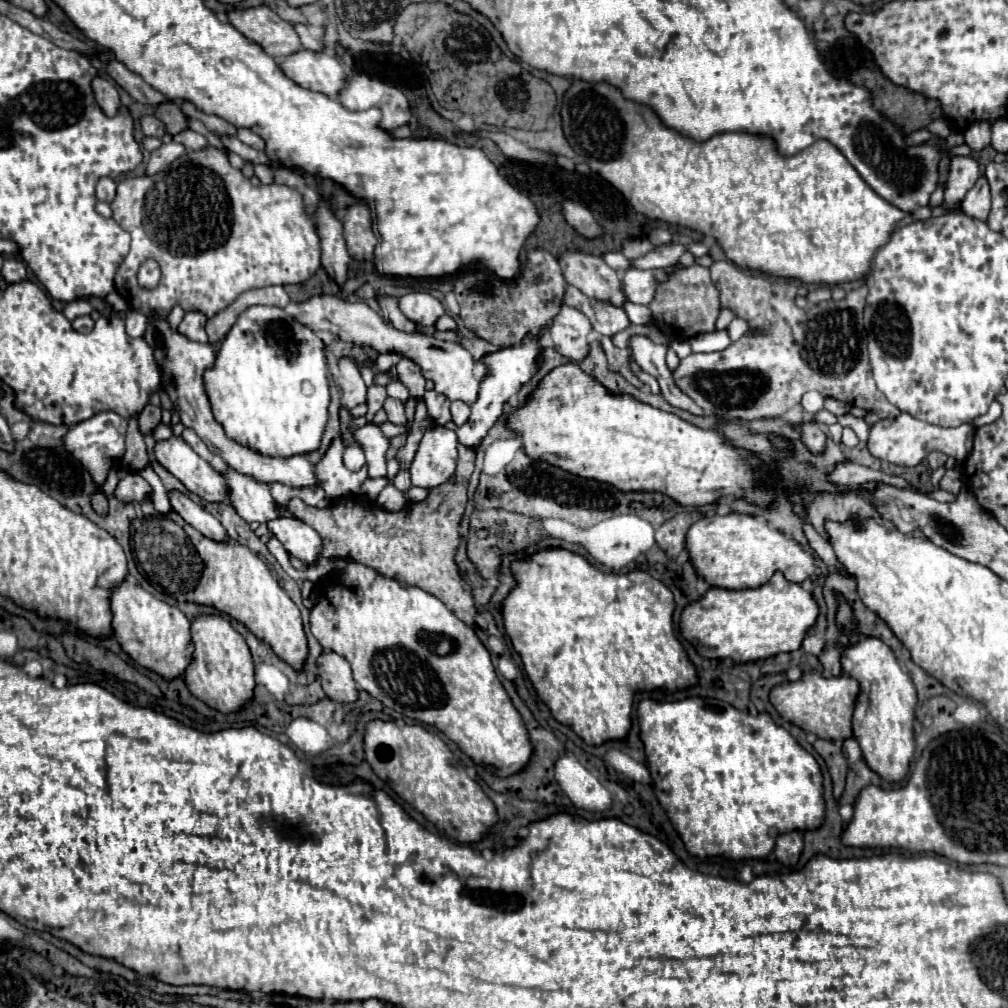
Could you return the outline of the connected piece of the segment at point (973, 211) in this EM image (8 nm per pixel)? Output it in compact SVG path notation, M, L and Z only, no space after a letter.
M984 176L978 178L978 182L974 184L974 188L964 196L962 200L962 212L978 218L978 220L986 220L988 212L990 212L990 188Z

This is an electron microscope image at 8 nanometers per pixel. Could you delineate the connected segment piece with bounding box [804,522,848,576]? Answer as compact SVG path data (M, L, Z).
M806 522L804 524L804 534L808 536L808 540L810 540L810 546L816 550L816 554L824 560L824 564L826 566L834 566L842 576L848 576L848 572L842 568L842 564L838 562L838 558L836 558L836 554L834 554L834 550L832 550L832 546L812 528L812 524L810 522Z

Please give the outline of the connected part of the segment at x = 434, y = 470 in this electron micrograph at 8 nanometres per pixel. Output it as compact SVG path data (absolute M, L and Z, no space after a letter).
M426 430L420 442L424 448L416 450L414 460L410 462L412 486L436 488L448 482L456 472L458 462L458 436L452 430Z

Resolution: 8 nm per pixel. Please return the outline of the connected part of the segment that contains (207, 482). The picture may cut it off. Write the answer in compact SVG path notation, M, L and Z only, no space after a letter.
M172 436L156 442L154 456L170 474L174 474L192 494L198 494L202 500L226 502L230 498L224 474L216 472L182 438Z

